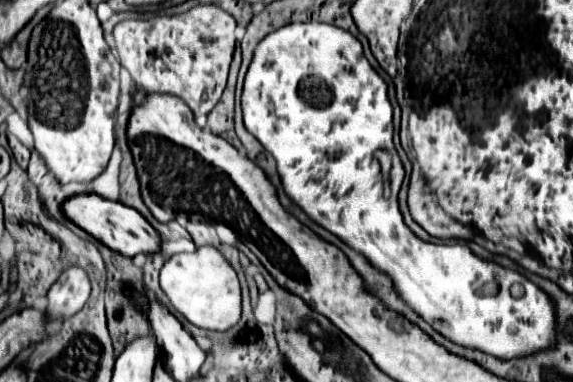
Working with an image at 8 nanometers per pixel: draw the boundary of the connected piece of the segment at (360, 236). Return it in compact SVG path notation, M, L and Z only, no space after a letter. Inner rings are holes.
M289 23L281 29L277 29L275 33L269 33L255 49L255 55L253 55L253 61L249 65L249 71L247 71L247 77L245 77L245 85L243 85L243 97L241 97L241 105L243 105L243 121L245 121L245 127L251 135L255 135L261 145L275 157L277 161L277 171L279 171L279 177L283 181L283 187L285 187L285 193L315 221L319 223L321 227L325 227L327 231L331 231L333 235L337 235L339 239L343 239L349 247L353 247L355 251L359 251L361 255L365 255L369 259L371 265L375 265L377 269L385 271L399 295L405 299L405 303L417 311L431 327L435 327L439 333L443 333L447 339L451 339L453 343L457 345L465 345L465 347L471 347L471 349L479 349L483 353L489 353L493 357L499 357L499 359L513 359L513 357L525 357L533 351L539 351L539 349L547 349L553 345L555 341L555 309L553 309L553 301L541 291L537 289L531 281L527 281L521 273L513 271L513 269L505 269L505 267L499 267L495 263L489 263L489 261L483 261L479 259L477 255L471 253L469 247L463 247L463 245L433 245L433 243L425 243L421 241L419 237L415 237L407 225L403 223L403 217L401 217L401 211L399 211L399 205L397 205L397 193L399 193L399 187L403 183L403 165L397 157L397 151L395 151L395 145L393 145L393 107L387 99L387 85L385 81L373 71L373 67L369 65L369 61L365 59L363 55L363 47L361 43L345 29L339 29L339 27L333 27L333 25L327 25L327 23ZM375 151L389 151L391 153L391 171L389 171L389 181L391 181L391 197L385 199L385 189L383 189L383 175L381 175L381 165L379 165L379 159L375 157Z

